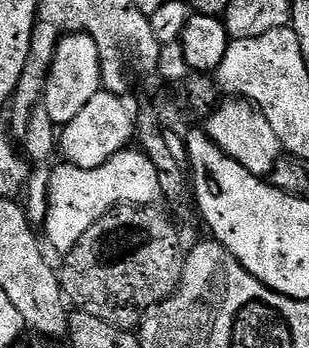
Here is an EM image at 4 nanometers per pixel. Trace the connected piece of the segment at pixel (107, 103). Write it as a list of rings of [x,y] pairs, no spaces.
[[[105,89],[96,93],[72,121],[65,124],[60,131],[60,155],[72,167],[80,169],[96,169],[104,165],[116,153],[127,150],[136,135],[136,119],[126,108],[127,100],[121,95],[113,95]]]

